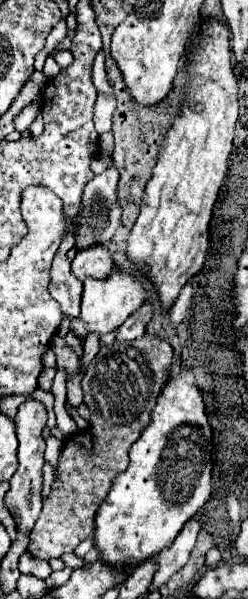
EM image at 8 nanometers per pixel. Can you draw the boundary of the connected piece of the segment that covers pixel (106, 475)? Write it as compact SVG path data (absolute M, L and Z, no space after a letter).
M143 336L133 342L115 342L97 352L81 380L83 404L91 412L88 428L67 438L51 494L43 500L43 510L29 534L27 552L51 560L73 552L79 542L93 534L93 518L99 502L109 492L113 478L129 464L127 452L151 422L153 406L169 380L173 350L157 336Z

